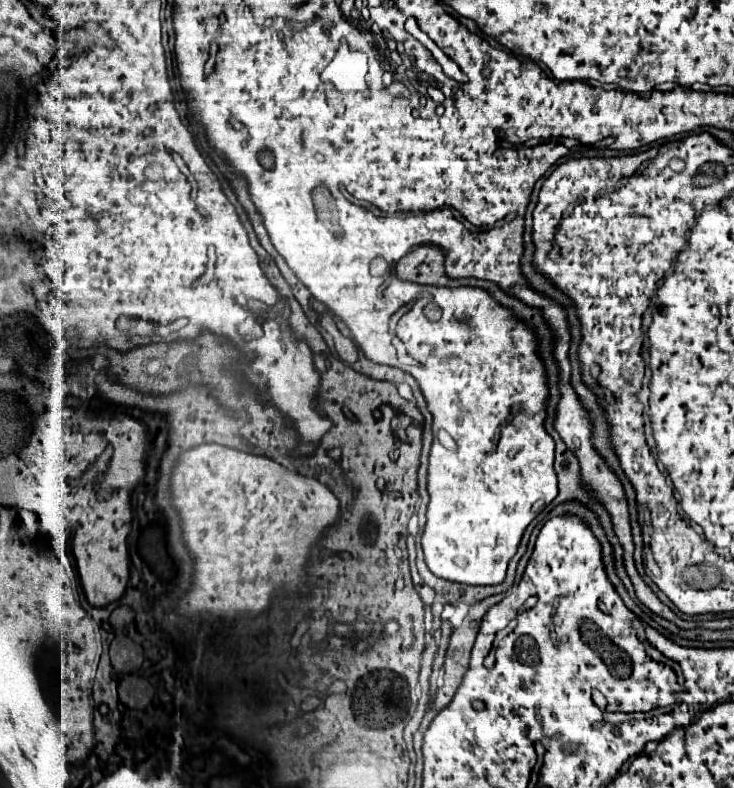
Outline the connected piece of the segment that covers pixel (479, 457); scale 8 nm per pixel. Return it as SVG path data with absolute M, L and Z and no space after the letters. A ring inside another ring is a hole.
M428 287L428 299L432 303L436 303L442 311L442 317L438 321L432 321L424 315L422 307L426 305L426 299L418 299L414 301L406 313L402 313L402 317L398 319L396 323L396 331L394 335L406 343L406 351L410 357L414 357L416 361L422 363L422 369L418 373L412 373L428 401L428 409L433 416L432 430L434 433L434 439L429 456L428 466L428 493L430 493L430 505L428 505L428 521L426 521L426 527L424 527L424 535L422 535L422 549L424 549L424 555L426 555L426 565L430 567L430 571L442 579L448 579L448 581L458 581L458 583L468 583L468 585L496 585L496 583L502 583L504 577L506 577L506 567L508 567L508 561L514 557L518 545L520 545L520 539L522 539L522 533L524 529L530 525L530 521L558 495L558 487L556 487L556 472L554 470L554 458L555 458L555 442L544 429L544 419L546 419L546 405L548 405L548 371L544 367L544 361L538 357L536 353L536 347L538 347L538 339L536 339L536 333L534 333L534 327L528 325L526 321L518 319L512 309L504 307L502 303L498 303L494 299L494 295L488 291L488 289L482 289L482 287ZM512 405L522 405L520 413L514 415L514 419L506 425L508 417L510 417L510 409Z

